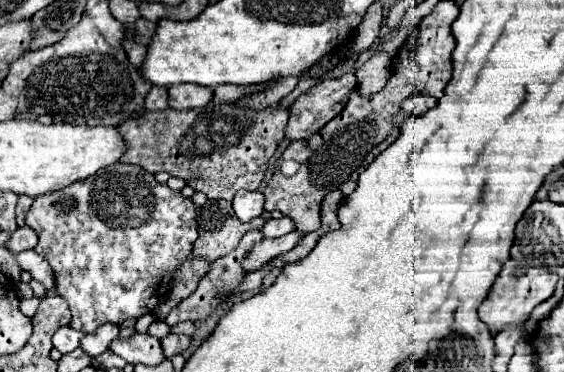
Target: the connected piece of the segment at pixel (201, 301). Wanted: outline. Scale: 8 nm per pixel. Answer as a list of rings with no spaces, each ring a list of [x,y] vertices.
[[[250,230],[250,232],[244,234],[244,238],[240,240],[238,248],[236,248],[232,254],[228,254],[228,256],[218,258],[216,262],[212,262],[212,264],[210,264],[210,272],[200,280],[196,292],[190,294],[186,300],[182,300],[176,308],[170,310],[170,314],[168,314],[168,324],[174,326],[174,324],[184,322],[184,320],[196,322],[196,320],[204,320],[206,316],[210,316],[210,314],[222,304],[222,298],[220,298],[220,296],[224,296],[226,292],[234,290],[234,288],[242,282],[242,278],[244,278],[244,270],[242,270],[242,266],[240,266],[240,264],[242,264],[242,258],[244,258],[244,256],[250,252],[250,248],[252,248],[256,242],[260,242],[262,238],[264,238],[264,236],[262,236],[260,230]]]

